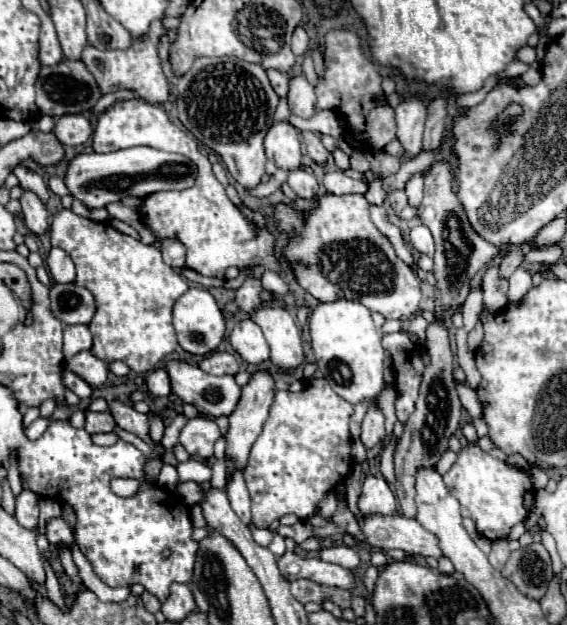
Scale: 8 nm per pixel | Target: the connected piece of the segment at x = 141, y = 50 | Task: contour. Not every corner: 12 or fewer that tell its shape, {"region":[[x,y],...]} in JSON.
{"region":[[163,21],[127,49],[93,45],[81,61],[99,89],[131,89],[147,103],[169,99],[159,45]]}

